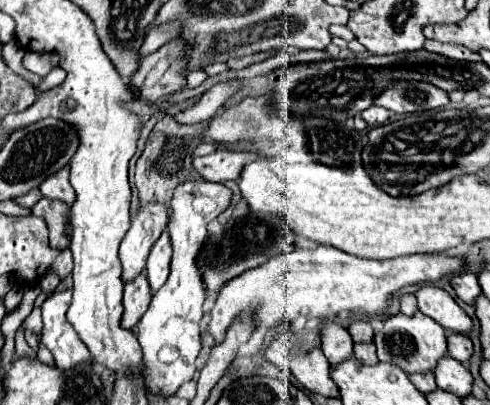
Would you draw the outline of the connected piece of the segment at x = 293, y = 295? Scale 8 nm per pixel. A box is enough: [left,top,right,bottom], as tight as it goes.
[207,246,465,342]

